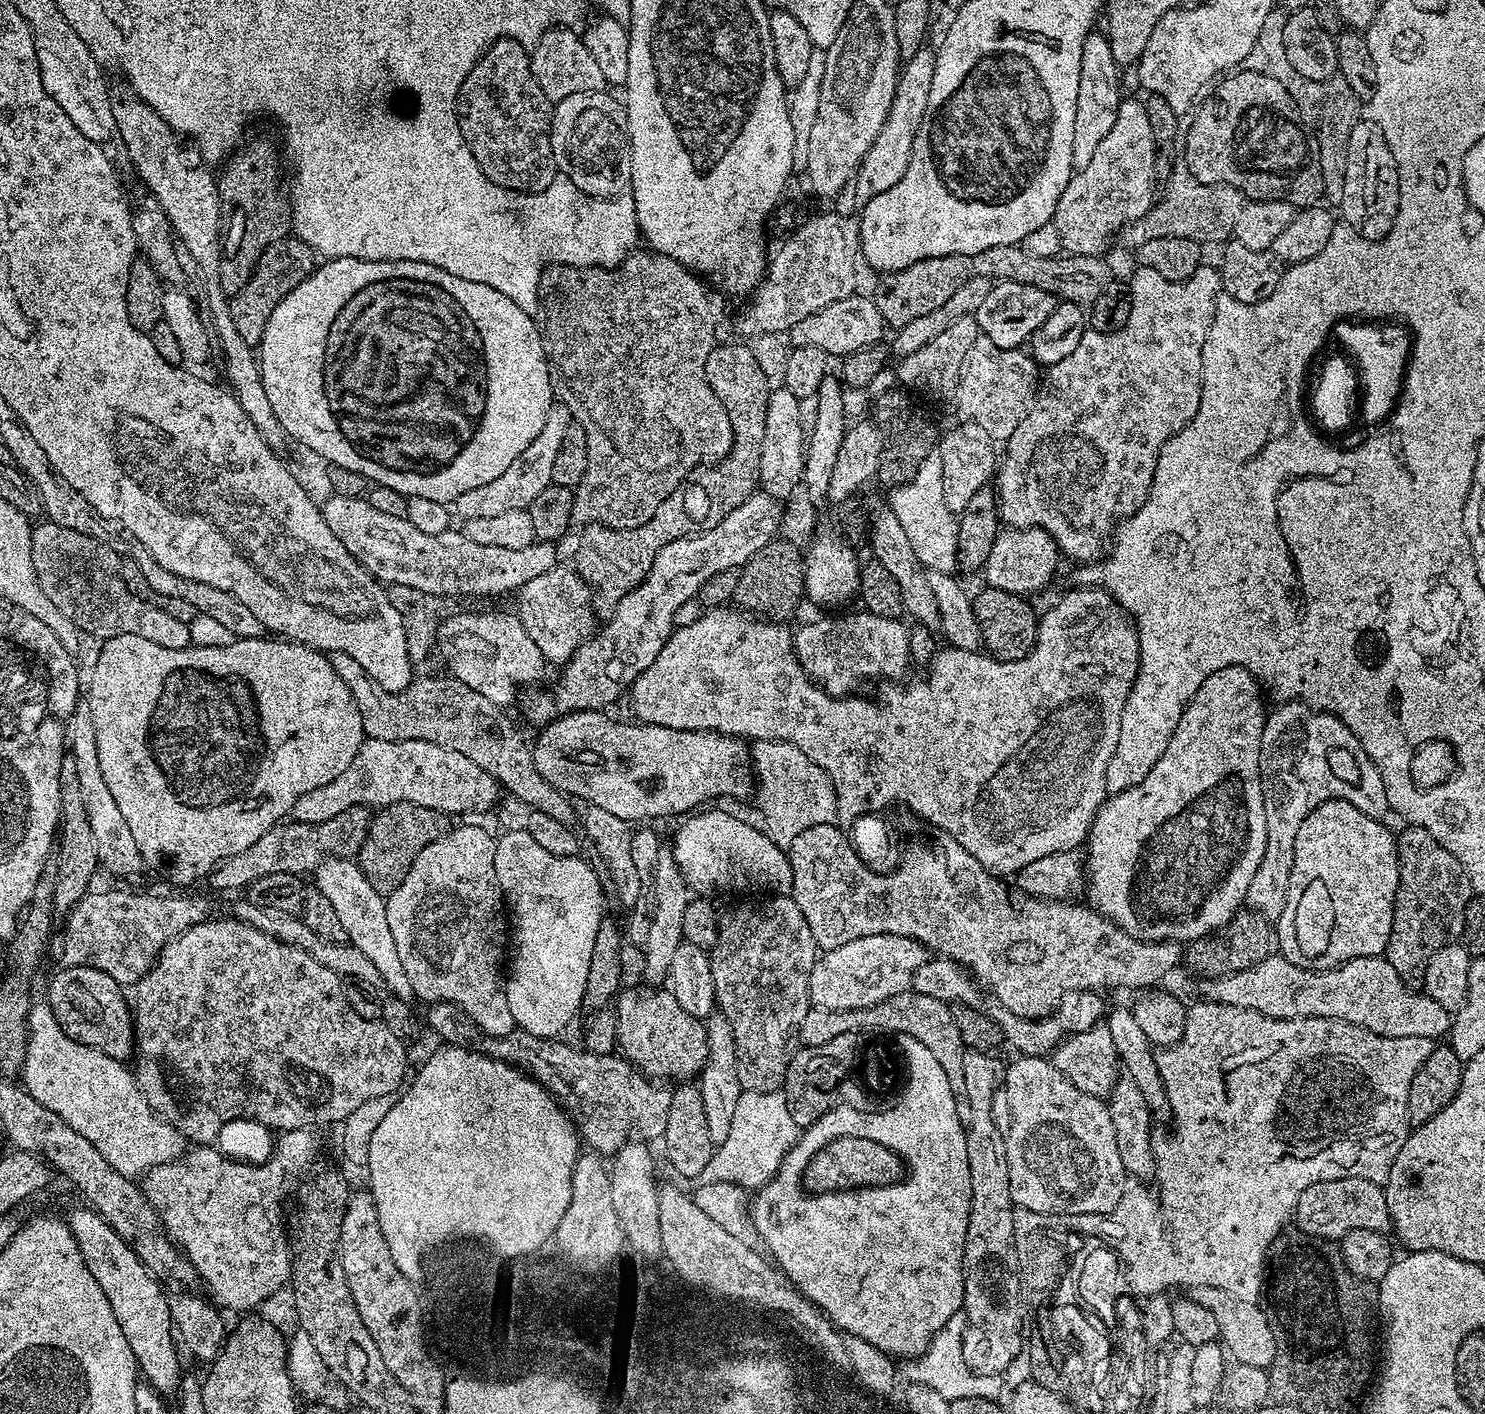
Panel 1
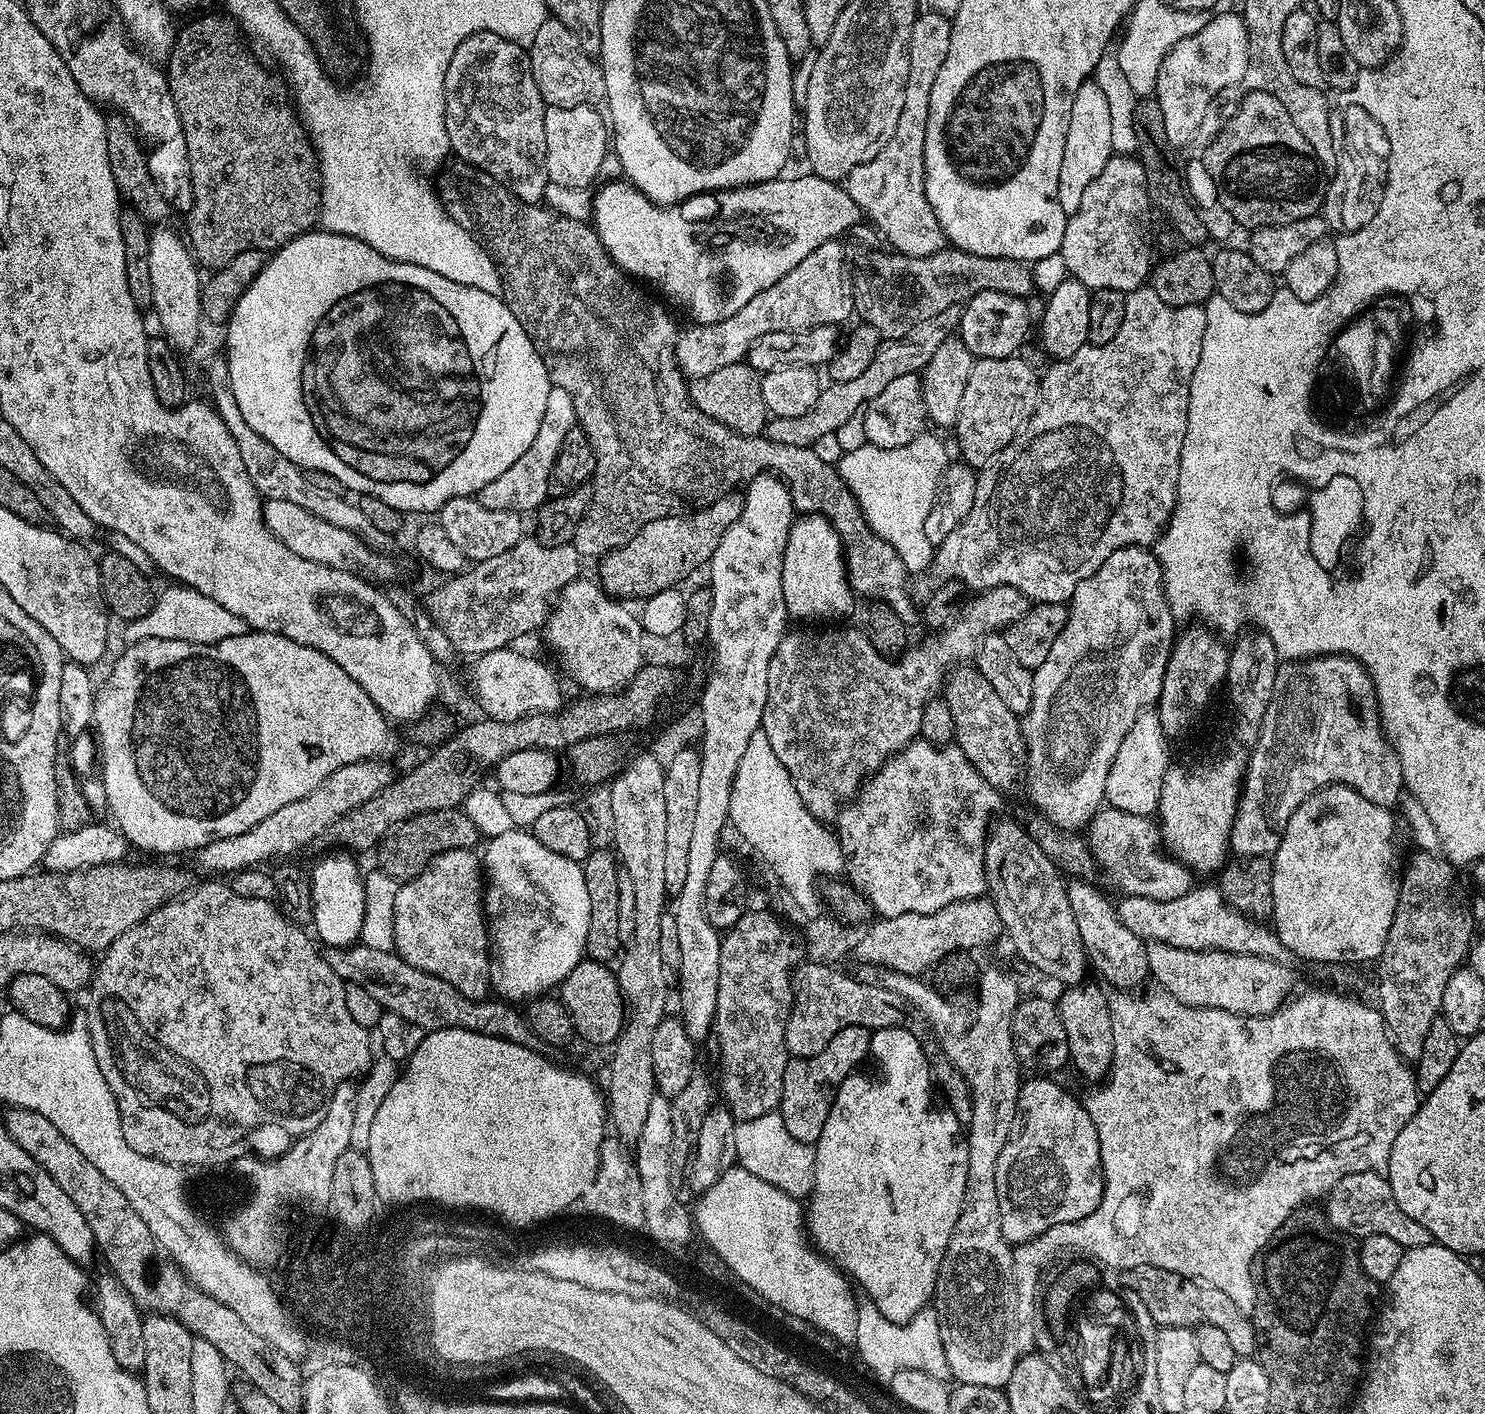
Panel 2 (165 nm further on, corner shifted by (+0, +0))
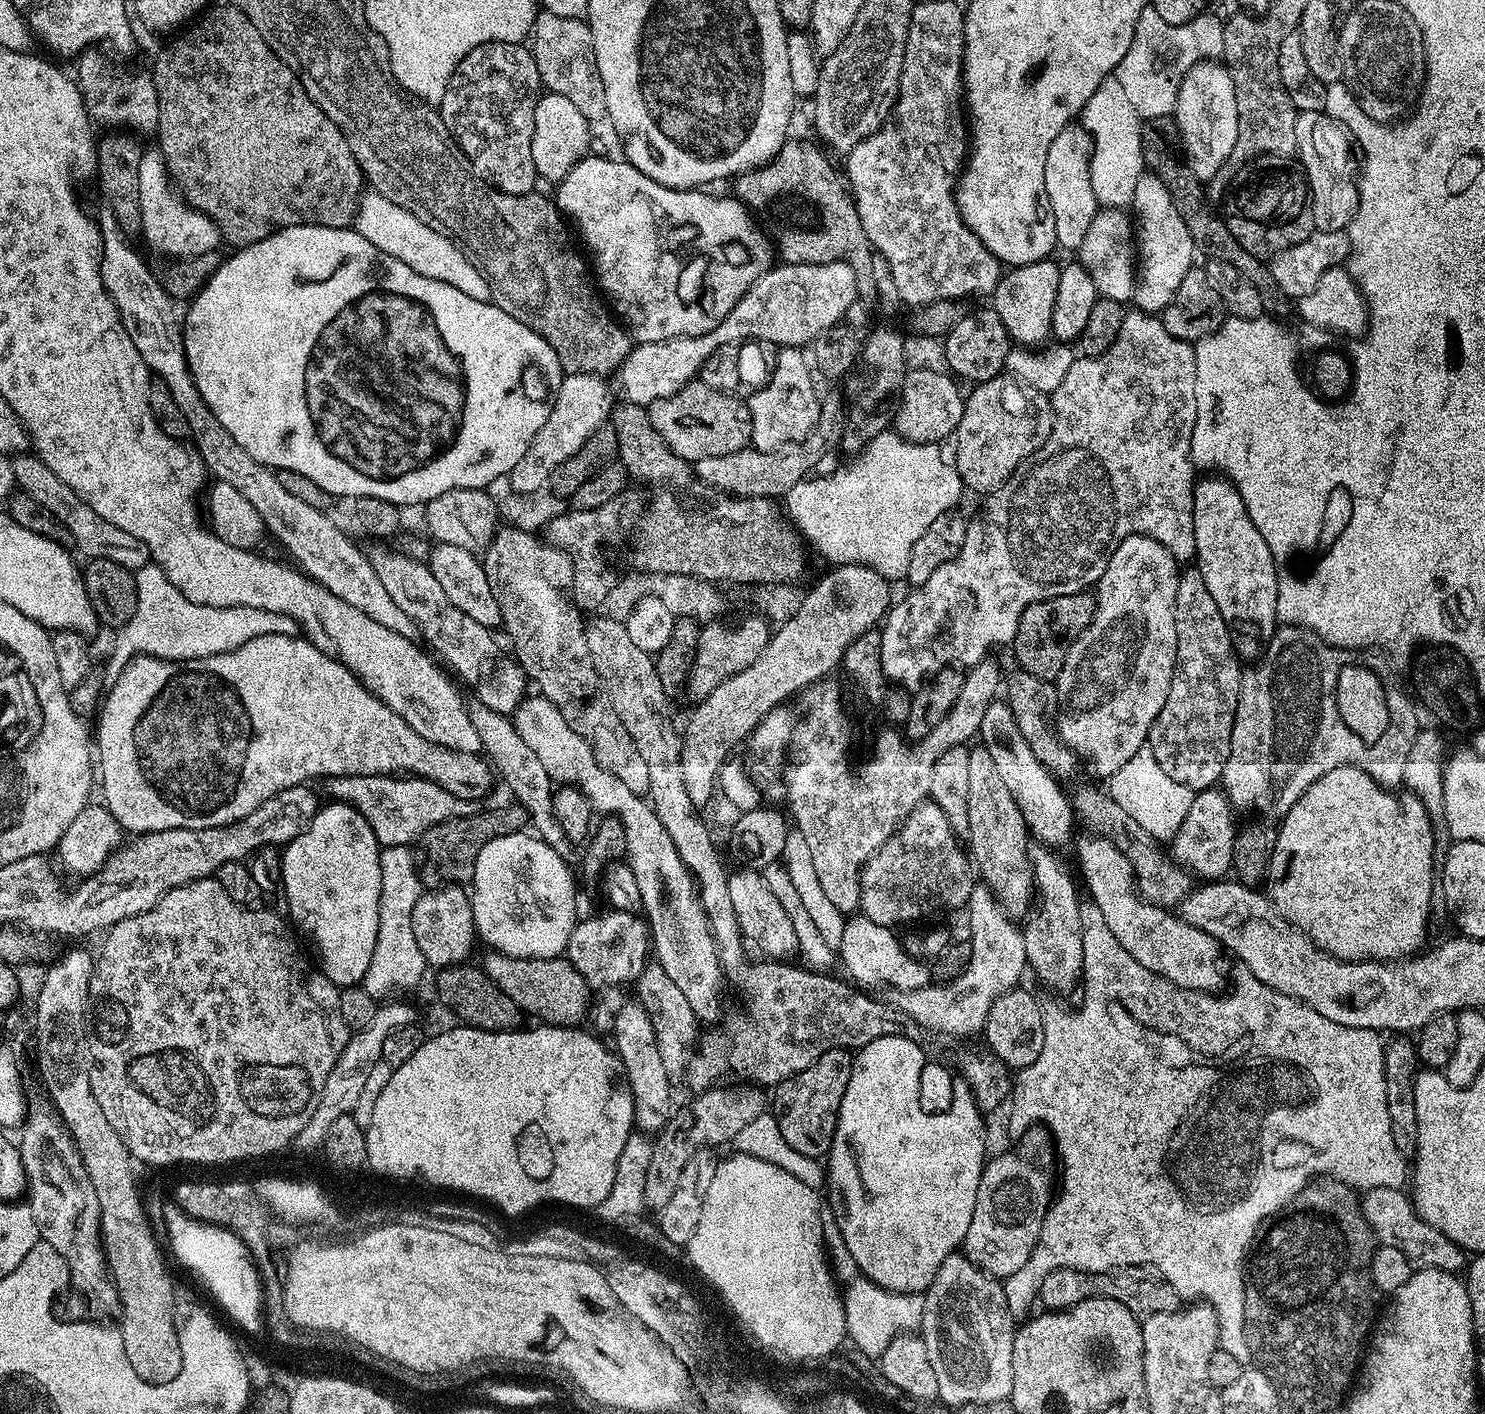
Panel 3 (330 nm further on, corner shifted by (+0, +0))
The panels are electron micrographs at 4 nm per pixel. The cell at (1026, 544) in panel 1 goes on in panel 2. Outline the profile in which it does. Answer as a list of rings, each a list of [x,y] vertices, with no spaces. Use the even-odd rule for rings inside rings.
[[[1014,586],[986,588],[975,599],[976,601],[969,606],[968,613],[964,617],[961,615],[940,636],[945,635],[941,640],[924,640],[921,644],[913,643],[895,658],[878,654],[878,650],[874,650],[874,646],[868,641],[867,635],[861,629],[860,632],[856,628],[828,628],[825,632],[795,632],[795,630],[789,630],[784,633],[782,642],[778,642],[778,650],[774,650],[774,658],[770,658],[768,689],[766,690],[766,710],[762,714],[760,726],[764,730],[766,737],[769,738],[774,753],[776,753],[786,770],[789,771],[790,780],[794,784],[794,789],[798,792],[800,798],[802,798],[802,802],[810,814],[816,816],[817,819],[823,822],[835,821],[842,805],[845,802],[851,801],[859,793],[861,784],[865,783],[868,777],[881,768],[891,756],[896,752],[901,752],[906,745],[912,743],[913,740],[921,735],[920,727],[922,726],[923,708],[941,691],[946,679],[946,673],[953,663],[953,661],[951,662],[952,656],[971,657],[985,636],[999,633],[1001,630],[1007,628],[1012,621],[1022,618],[1022,614],[1026,614],[1026,610],[1030,606],[1028,597],[1021,594]]]

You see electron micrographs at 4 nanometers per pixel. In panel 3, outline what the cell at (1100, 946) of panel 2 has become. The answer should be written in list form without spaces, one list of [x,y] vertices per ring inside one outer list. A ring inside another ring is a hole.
[[[996,698],[986,706],[982,714],[978,740],[986,750],[990,750],[990,759],[994,761],[1000,777],[1006,781],[1010,794],[1014,794],[1014,802],[1018,802],[1025,829],[1035,839],[1037,836],[1041,845],[1053,850],[1060,850],[1063,844],[1071,845],[1074,840],[1074,813],[1069,797],[1066,792],[1064,796],[1063,790],[1060,789],[1061,781],[1048,772],[1046,766],[1038,762],[1038,758],[1034,758],[1030,742],[1022,738],[1022,730],[1018,730],[1018,722],[1014,722],[1014,714],[1003,699]]]

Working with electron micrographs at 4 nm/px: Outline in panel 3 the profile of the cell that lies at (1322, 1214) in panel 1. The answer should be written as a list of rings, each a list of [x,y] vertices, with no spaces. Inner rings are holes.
[[[1399,1188],[1370,1189],[1362,1197],[1364,1217],[1380,1244],[1394,1246],[1394,1250],[1402,1250],[1406,1258],[1412,1261],[1417,1269],[1437,1268],[1443,1272],[1459,1273],[1466,1264],[1466,1253],[1459,1248],[1446,1234],[1434,1230],[1430,1222],[1426,1222],[1416,1213],[1409,1193]]]

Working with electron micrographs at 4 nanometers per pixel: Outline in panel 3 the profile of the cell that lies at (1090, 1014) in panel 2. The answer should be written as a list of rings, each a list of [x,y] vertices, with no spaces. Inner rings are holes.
[[[1047,846],[1029,847],[1028,857],[1032,860],[1032,883],[1034,885],[1034,903],[1022,924],[1024,945],[1028,968],[1036,971],[1036,976],[1048,988],[1056,992],[1068,992],[1082,980],[1084,963],[1082,962],[1082,918],[1080,917],[1081,897],[1076,897],[1077,881],[1068,874],[1067,868],[1059,860],[1057,853]]]

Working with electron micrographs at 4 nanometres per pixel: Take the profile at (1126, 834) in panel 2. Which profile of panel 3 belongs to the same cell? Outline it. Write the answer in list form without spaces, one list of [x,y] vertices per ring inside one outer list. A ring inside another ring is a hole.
[[[1213,786],[1195,793],[1186,814],[1186,822],[1182,822],[1178,834],[1170,841],[1172,859],[1187,868],[1193,877],[1204,882],[1215,882],[1227,877],[1232,872],[1234,842],[1238,831],[1236,819],[1238,816],[1228,801],[1228,795],[1219,787]]]

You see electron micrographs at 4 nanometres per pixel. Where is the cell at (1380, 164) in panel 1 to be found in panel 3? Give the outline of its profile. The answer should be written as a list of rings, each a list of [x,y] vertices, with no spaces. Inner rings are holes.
[[[1326,114],[1321,115],[1319,120],[1320,132],[1313,134],[1312,144],[1305,148],[1303,145],[1299,149],[1298,160],[1305,173],[1310,174],[1310,199],[1317,229],[1321,232],[1343,232],[1360,205],[1358,176],[1354,164],[1352,168],[1353,145],[1349,133],[1337,120],[1330,119]]]

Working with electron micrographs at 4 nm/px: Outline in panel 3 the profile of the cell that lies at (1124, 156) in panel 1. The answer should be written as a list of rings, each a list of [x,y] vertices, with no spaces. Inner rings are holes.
[[[1101,207],[1097,211],[1078,249],[1078,263],[1094,278],[1096,291],[1103,299],[1116,300],[1122,305],[1131,301],[1136,289],[1138,253],[1134,247],[1134,221],[1125,209]]]

